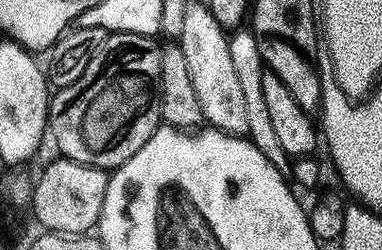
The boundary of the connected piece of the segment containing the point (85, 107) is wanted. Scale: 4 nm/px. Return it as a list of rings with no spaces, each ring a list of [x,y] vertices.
[[[119,33],[109,34],[108,40],[104,43],[104,48],[101,49],[97,55],[92,58],[90,65],[86,69],[86,73],[82,73],[82,77],[78,81],[74,81],[74,85],[69,87],[59,88],[51,96],[50,106],[48,108],[48,129],[50,132],[50,139],[56,142],[56,147],[60,150],[59,154],[65,159],[81,163],[87,167],[97,167],[100,171],[107,171],[109,173],[116,170],[117,167],[124,167],[126,161],[130,161],[130,157],[134,157],[149,143],[157,131],[162,126],[160,117],[160,86],[162,85],[162,57],[164,52],[161,44],[156,44],[155,38],[147,35],[121,35]]]

